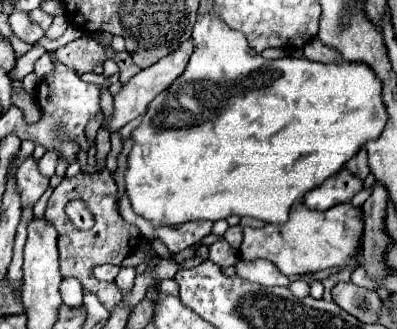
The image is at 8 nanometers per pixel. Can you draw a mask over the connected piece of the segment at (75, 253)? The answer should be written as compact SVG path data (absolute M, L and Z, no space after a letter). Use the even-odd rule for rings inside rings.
M103 170L101 174L77 174L75 178L63 178L61 184L53 190L49 202L47 202L47 210L45 210L45 220L55 226L55 230L59 232L57 238L57 248L59 248L59 266L61 266L61 276L63 278L77 278L83 284L83 292L91 292L95 294L101 304L113 312L119 302L121 302L121 292L115 284L111 282L101 282L93 276L93 268L97 264L116 263L120 265L131 252L137 250L137 242L139 242L139 230L137 226L125 222L121 218L121 214L117 212L117 186L115 180L111 178L111 174L107 170ZM73 198L81 198L87 202L89 210L95 216L95 226L91 230L77 230L71 220L67 218L67 214L63 212L65 204Z

